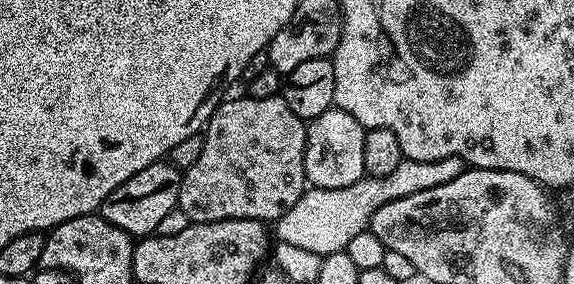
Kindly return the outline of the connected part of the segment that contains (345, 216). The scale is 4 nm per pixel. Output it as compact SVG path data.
M446 157L440 161L408 161L397 163L397 171L384 177L368 177L364 175L360 181L349 187L336 189L308 188L274 222L273 233L279 241L290 243L300 254L342 253L347 248L349 239L361 235L361 231L369 228L371 216L377 207L385 207L385 203L393 203L393 199L405 199L405 195L417 195L417 191L429 191L429 187L441 187L441 183L449 183L449 179L457 179L464 171L465 163L459 157Z

